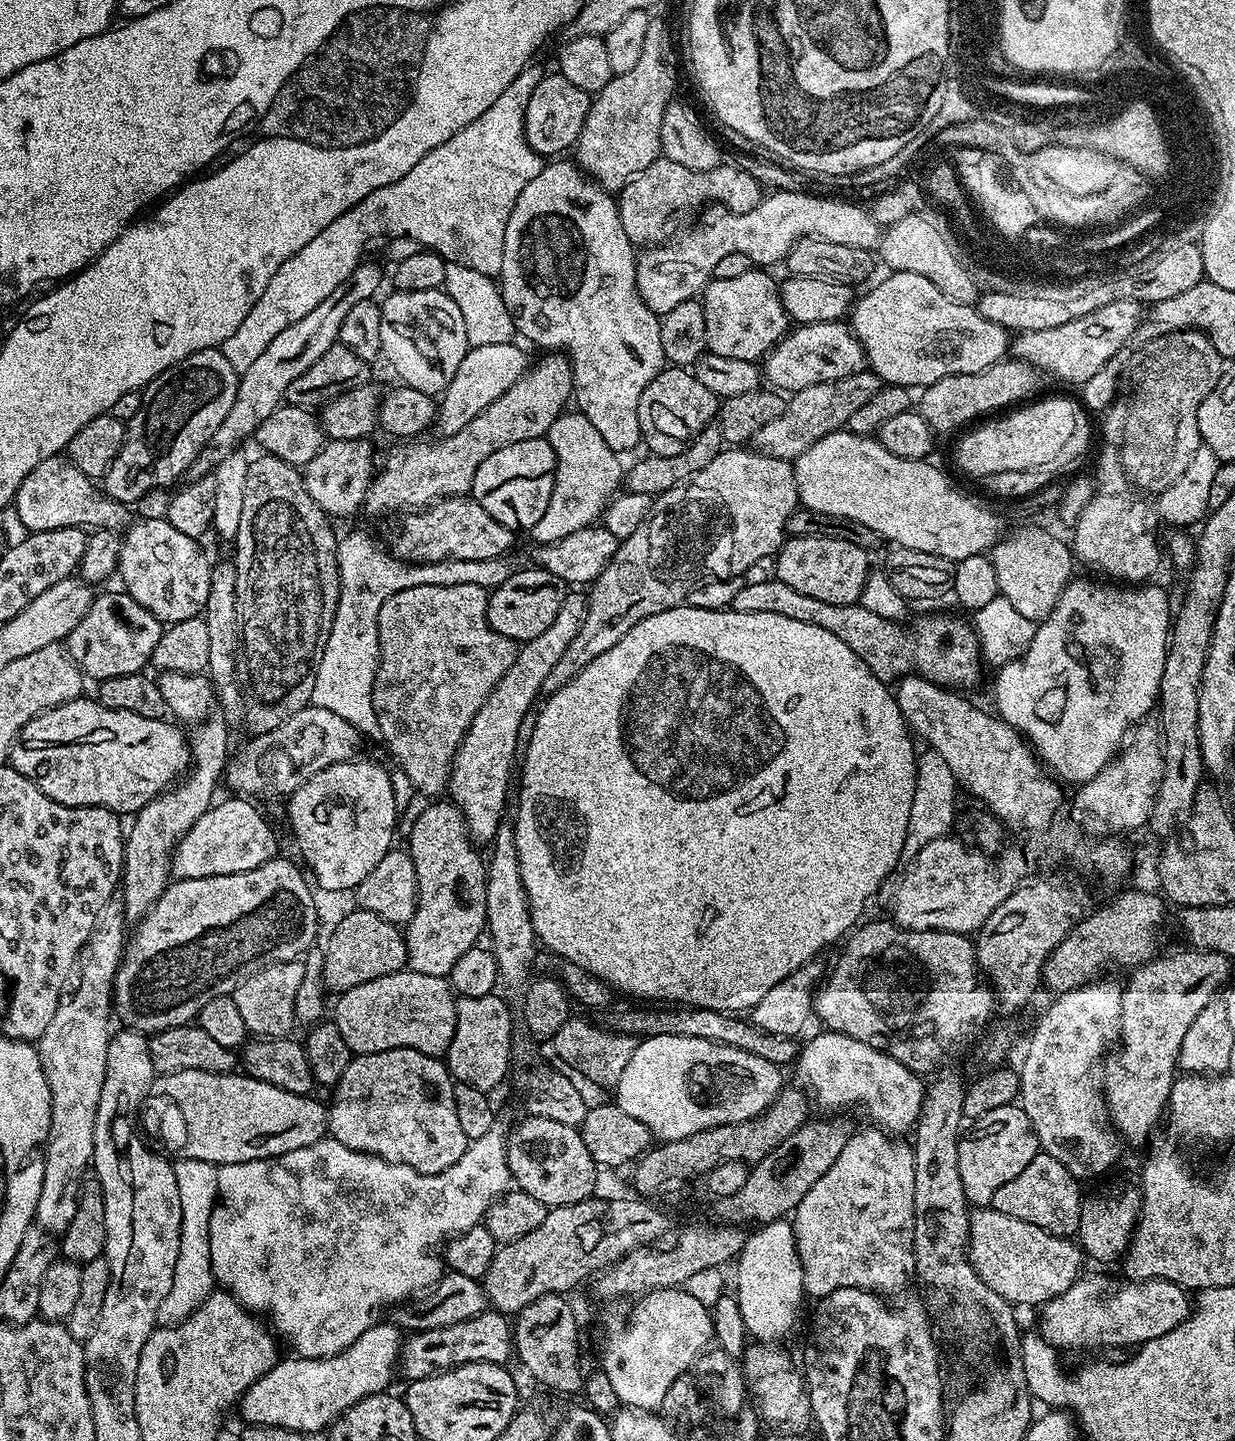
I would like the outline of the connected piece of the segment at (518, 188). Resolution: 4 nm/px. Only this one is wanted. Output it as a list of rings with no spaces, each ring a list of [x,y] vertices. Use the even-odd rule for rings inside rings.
[[[529,66],[502,90],[502,98],[486,110],[470,126],[462,126],[454,138],[450,138],[442,146],[430,150],[410,174],[398,178],[398,182],[390,182],[390,186],[382,186],[374,190],[374,194],[366,194],[362,202],[358,202],[346,214],[334,218],[322,234],[316,235],[298,254],[286,258],[282,266],[266,282],[266,290],[262,290],[262,298],[250,306],[250,314],[242,318],[242,326],[226,338],[226,342],[221,344],[219,350],[226,354],[226,362],[234,366],[236,373],[250,370],[250,365],[258,359],[258,354],[286,330],[286,326],[294,326],[298,318],[303,318],[305,314],[310,314],[318,302],[324,301],[329,294],[334,294],[338,286],[342,286],[352,277],[352,271],[362,263],[360,256],[367,246],[368,240],[376,240],[379,236],[405,236],[408,240],[413,240],[413,245],[423,246],[428,250],[435,250],[437,254],[444,257],[449,264],[461,264],[470,266],[470,270],[478,270],[478,274],[486,274],[493,278],[499,277],[502,270],[502,250],[506,246],[506,222],[510,222],[510,210],[514,210],[514,202],[518,202],[518,194],[526,190],[526,185],[538,178],[538,174],[544,169],[545,157],[539,156],[534,149],[528,145],[528,139],[524,137],[524,115],[526,106],[530,102],[530,97],[534,95],[534,86],[546,74],[545,69]]]

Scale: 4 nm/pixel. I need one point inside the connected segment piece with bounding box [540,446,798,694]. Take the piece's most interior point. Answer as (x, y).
(719, 524)

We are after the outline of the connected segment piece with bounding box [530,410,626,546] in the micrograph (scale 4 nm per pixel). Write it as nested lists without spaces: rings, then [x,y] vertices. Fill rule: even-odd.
[[[568,410],[560,415],[550,426],[546,439],[556,455],[556,481],[546,514],[542,514],[542,519],[530,529],[530,536],[540,546],[553,544],[578,530],[593,527],[601,519],[609,501],[617,495],[626,476],[625,465],[620,465],[621,457],[606,446],[602,434],[590,426],[590,418],[583,416],[579,410]]]

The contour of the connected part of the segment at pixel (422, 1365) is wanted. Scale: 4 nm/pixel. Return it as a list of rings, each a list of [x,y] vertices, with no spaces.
[[[486,1310],[474,1318],[466,1318],[466,1322],[454,1322],[452,1326],[412,1332],[400,1349],[399,1375],[404,1375],[405,1381],[411,1382],[470,1362],[507,1365],[508,1359],[511,1361],[514,1356],[512,1329],[513,1325],[505,1313]]]

